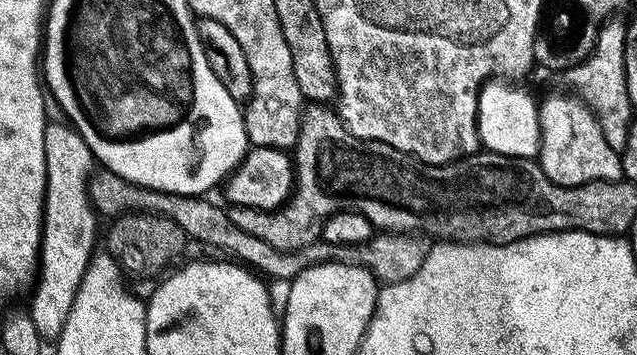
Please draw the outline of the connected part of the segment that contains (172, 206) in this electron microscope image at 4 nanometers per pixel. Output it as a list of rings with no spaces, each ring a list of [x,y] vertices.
[[[95,182],[89,184],[90,203],[102,217],[105,215],[109,217],[109,220],[115,220],[121,216],[130,214],[160,216],[165,220],[171,220],[175,224],[181,226],[181,228],[185,230],[188,239],[191,239],[194,243],[195,241],[201,242],[207,246],[227,252],[233,255],[230,257],[247,265],[250,269],[253,269],[262,275],[267,274],[273,278],[284,280],[284,282],[294,280],[305,270],[315,268],[317,265],[341,264],[368,267],[370,271],[374,273],[376,279],[384,285],[400,284],[401,282],[408,281],[409,278],[413,278],[414,274],[417,274],[417,271],[421,270],[425,264],[425,258],[428,256],[431,249],[430,245],[426,243],[422,237],[416,235],[399,236],[391,233],[380,233],[377,234],[368,245],[351,244],[347,247],[319,241],[314,243],[313,246],[307,246],[301,252],[274,250],[273,246],[269,246],[267,242],[263,242],[261,239],[256,238],[251,234],[246,234],[231,220],[230,213],[225,208],[223,210],[215,206],[213,203],[209,202],[210,200],[208,199],[196,196],[173,195],[168,192],[154,191],[151,188],[137,187],[135,184],[129,184],[126,182],[111,183],[115,184],[95,184]]]

